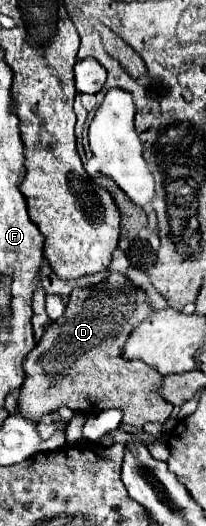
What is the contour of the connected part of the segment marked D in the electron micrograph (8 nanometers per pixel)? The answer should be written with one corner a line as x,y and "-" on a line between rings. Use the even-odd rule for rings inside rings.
111,273
107,279
97,283
95,287
75,287
69,295
69,303
65,309
65,315
57,319
41,337
41,341
35,345
35,349
25,357
23,369
25,369
25,381
19,393
19,413
29,421
39,421
43,415
57,411
61,405
67,405
73,411
103,411
117,407
123,411
123,423
133,427
143,427
145,423
165,423
173,411
173,405
169,405
159,393
159,381
161,375
149,367
147,363
141,363
139,359
125,359
121,357
121,351
125,347
127,335
137,327
137,323
145,321
153,313
153,307
145,295
143,289
133,285
125,275

